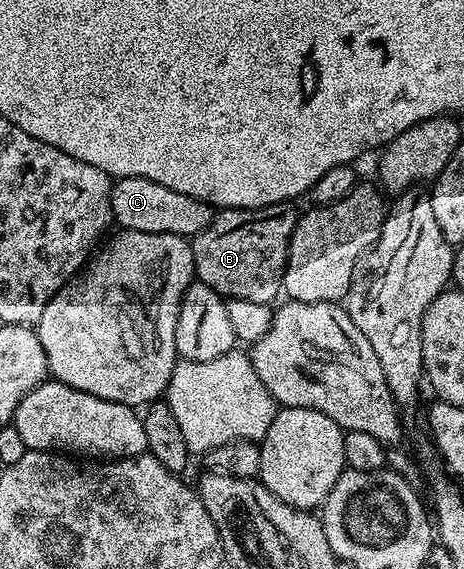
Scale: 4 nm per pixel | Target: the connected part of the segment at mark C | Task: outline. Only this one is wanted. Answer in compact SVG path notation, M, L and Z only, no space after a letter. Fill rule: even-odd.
M119 178L113 182L111 212L113 222L119 224L121 230L196 236L199 231L209 227L215 210L197 198L183 196L183 192L175 192L175 188L163 188L163 184L155 184L155 180Z

